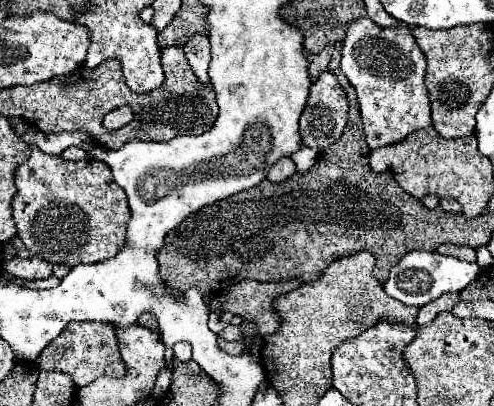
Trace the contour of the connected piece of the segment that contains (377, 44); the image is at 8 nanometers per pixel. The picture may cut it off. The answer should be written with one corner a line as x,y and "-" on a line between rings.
369,17
351,21
343,41
341,71
357,91
369,149
399,143
409,133
431,125
431,101
423,81
425,55
409,27
379,27

